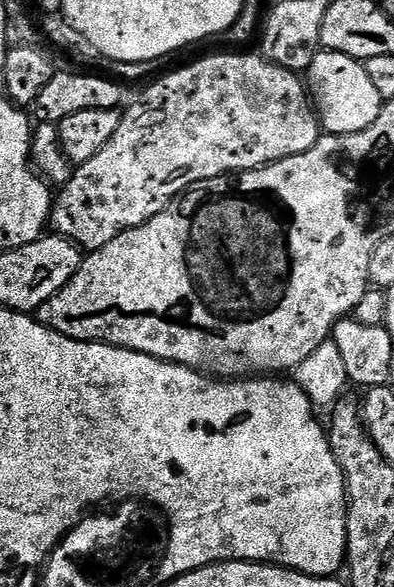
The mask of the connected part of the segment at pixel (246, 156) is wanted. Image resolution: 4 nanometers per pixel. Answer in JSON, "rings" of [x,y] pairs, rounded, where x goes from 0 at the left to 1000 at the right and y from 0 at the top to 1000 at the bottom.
{"rings":[[[596,89],[607,90],[546,90],[467,118],[444,118],[388,140],[353,172],[325,177],[310,187],[287,237],[226,278],[198,283],[175,312],[147,324],[129,353],[127,388],[203,426],[254,424],[297,407],[297,400],[388,373],[388,366],[421,356],[429,344],[503,308],[660,288],[695,274],[764,264],[802,247],[815,215],[772,133],[739,118],[695,111],[655,89]]]}

